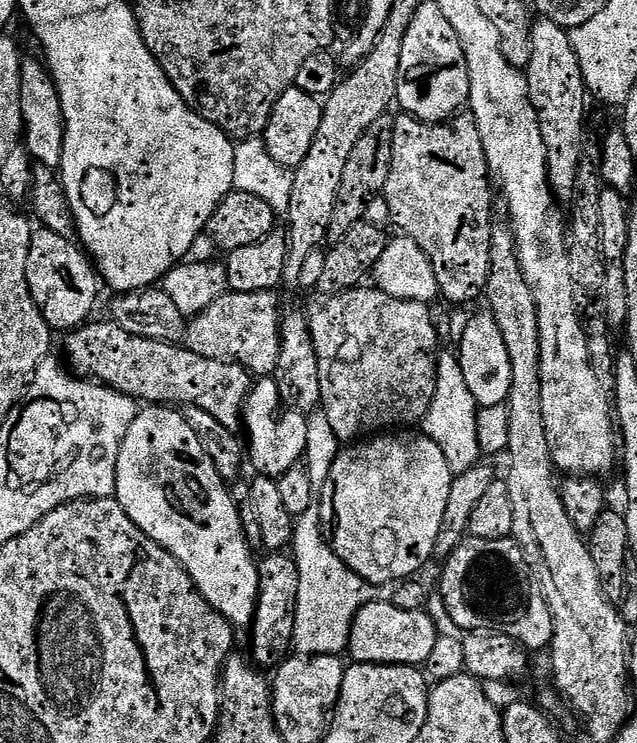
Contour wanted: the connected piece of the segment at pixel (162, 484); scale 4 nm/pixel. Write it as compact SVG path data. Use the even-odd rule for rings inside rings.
M144 406L137 411L118 450L115 500L155 544L179 562L196 585L201 598L214 611L250 614L256 609L261 573L252 561L252 552L248 549L249 537L241 513L237 505L236 508L232 505L232 496L224 487L225 481L216 472L210 457L201 453L194 430L190 430L179 411L168 406Z

